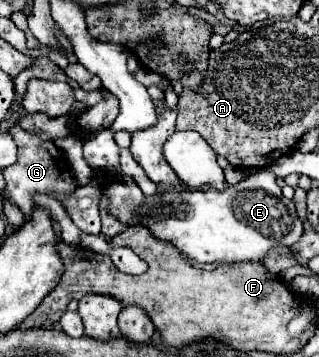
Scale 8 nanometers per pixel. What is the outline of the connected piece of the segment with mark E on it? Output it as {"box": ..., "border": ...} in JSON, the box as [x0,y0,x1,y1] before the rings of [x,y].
{"box":[108,170,302,270],"border":[[[258,170],[252,172],[246,180],[238,182],[236,186],[228,186],[228,190],[166,190],[158,192],[152,198],[144,198],[136,182],[128,176],[122,176],[120,180],[112,182],[108,186],[108,196],[110,196],[110,208],[116,218],[122,222],[132,222],[132,224],[144,224],[156,234],[156,238],[164,238],[172,242],[182,254],[192,262],[196,268],[204,270],[214,270],[222,264],[234,264],[234,262],[256,262],[262,264],[270,248],[276,246],[292,246],[300,240],[302,236],[302,220],[296,214],[294,202],[284,198],[280,192],[280,186],[276,184],[276,176],[270,170]]]}

